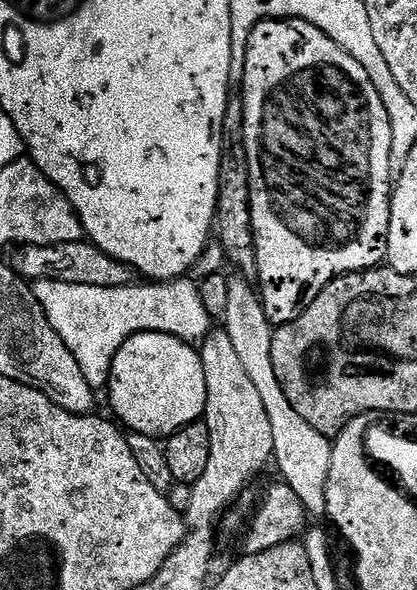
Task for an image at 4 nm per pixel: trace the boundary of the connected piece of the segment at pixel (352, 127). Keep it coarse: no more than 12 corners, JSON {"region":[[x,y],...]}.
{"region":[[306,20],[239,93],[261,305],[386,263],[395,166],[367,70]]}

